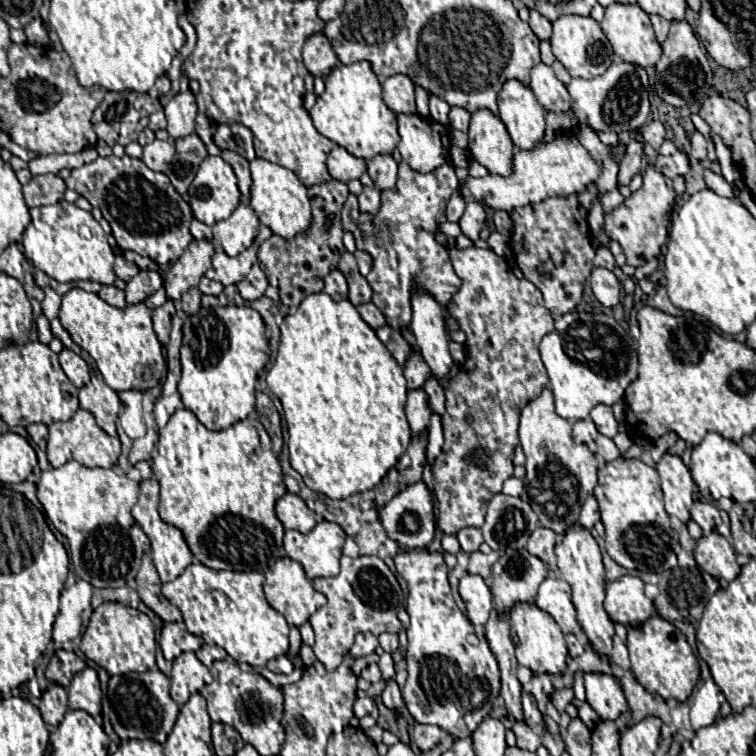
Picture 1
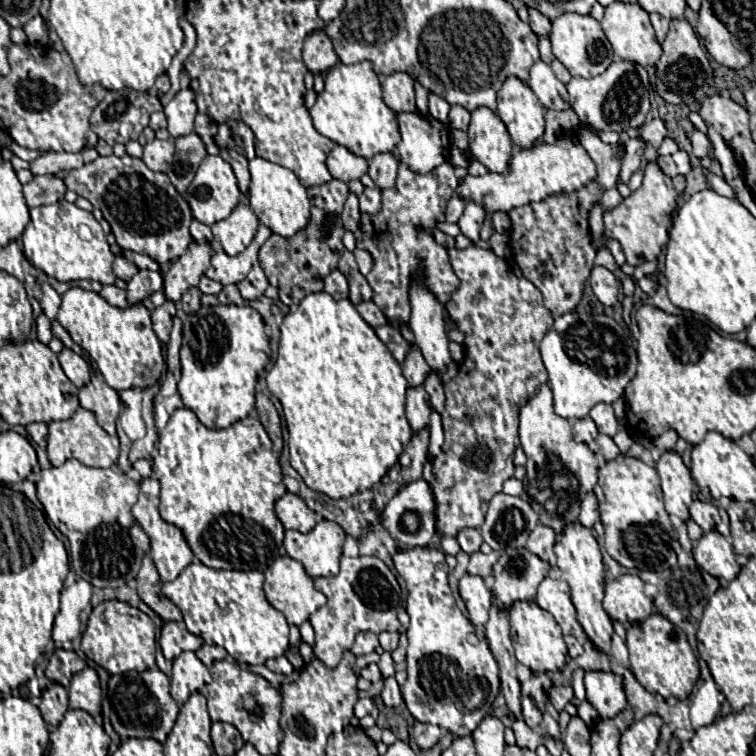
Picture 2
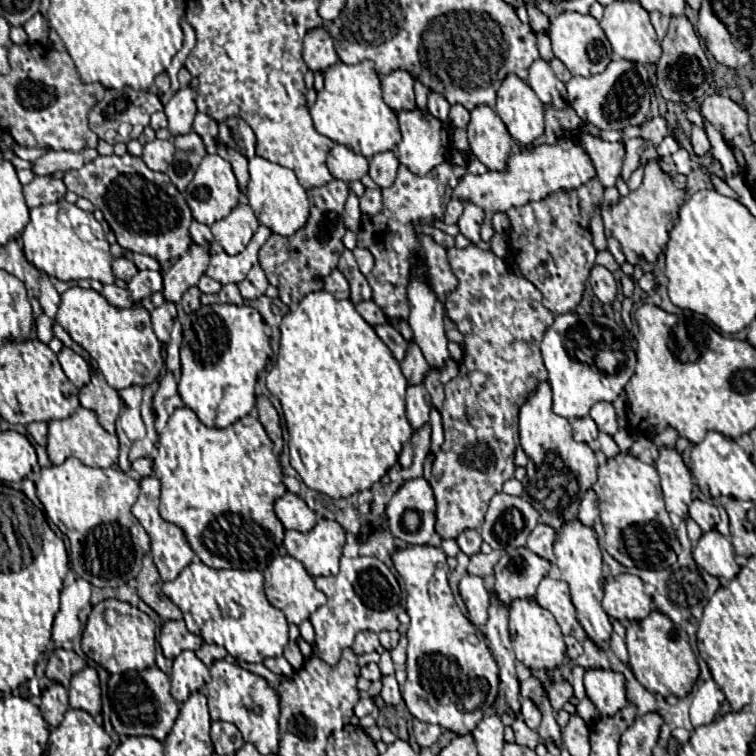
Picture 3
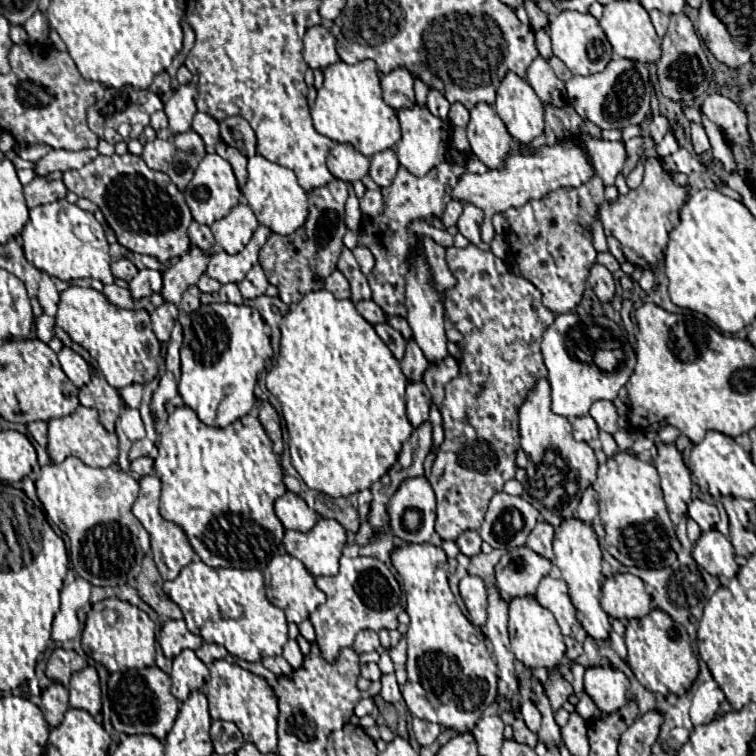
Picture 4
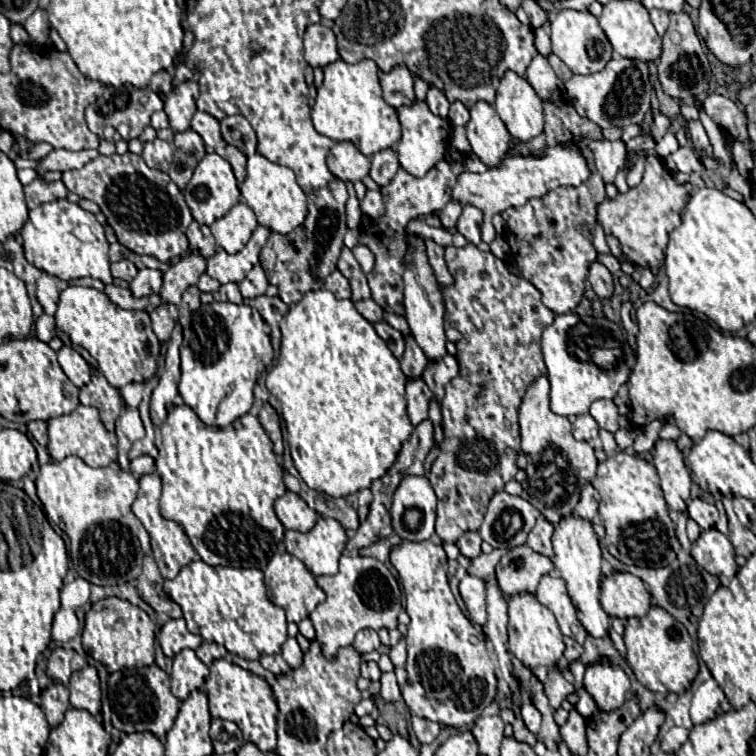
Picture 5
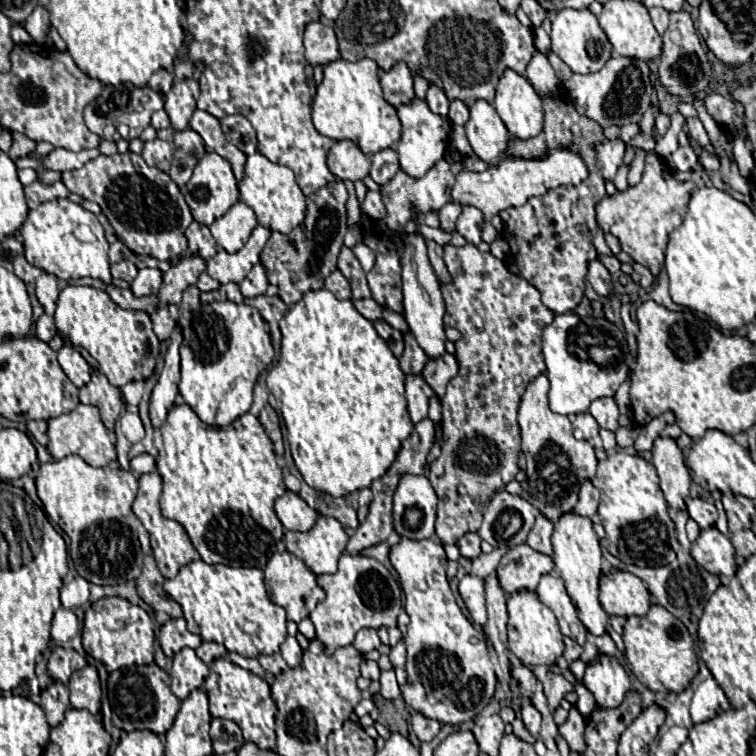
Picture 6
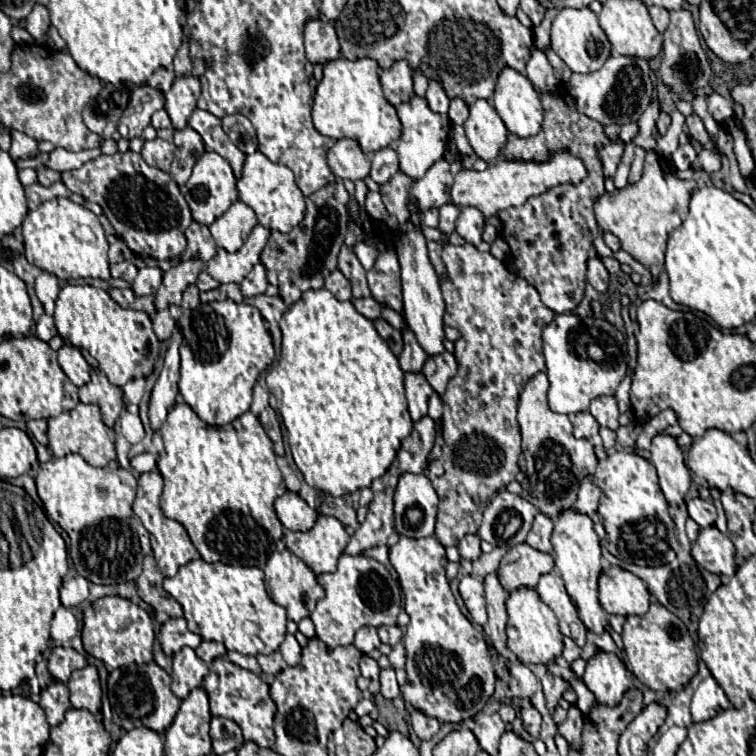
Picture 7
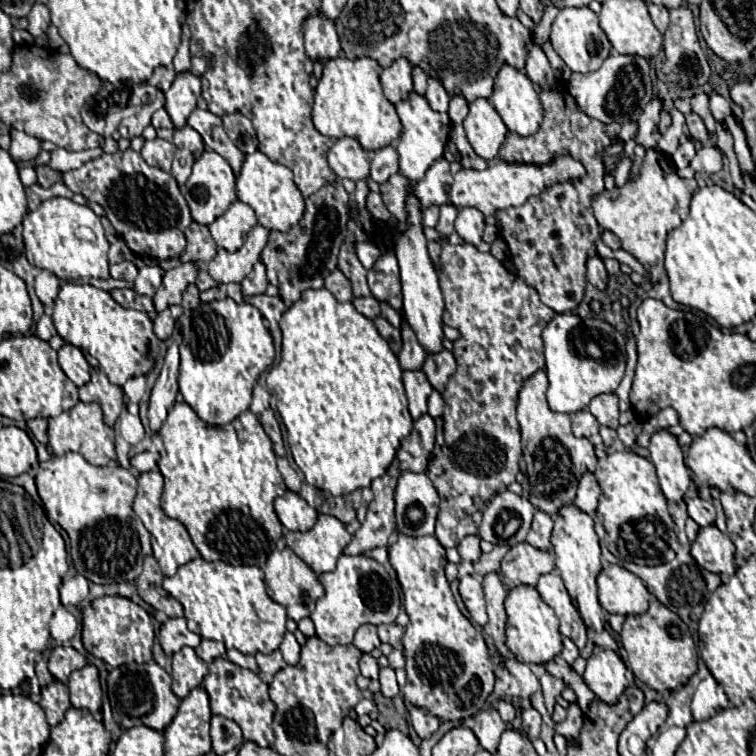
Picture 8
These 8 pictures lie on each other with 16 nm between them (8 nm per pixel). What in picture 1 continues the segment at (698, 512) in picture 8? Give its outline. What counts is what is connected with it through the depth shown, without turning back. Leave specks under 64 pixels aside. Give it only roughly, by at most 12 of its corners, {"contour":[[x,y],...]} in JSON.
{"contour":[[696,500],[692,520],[704,534],[716,530],[720,512],[714,504]]}

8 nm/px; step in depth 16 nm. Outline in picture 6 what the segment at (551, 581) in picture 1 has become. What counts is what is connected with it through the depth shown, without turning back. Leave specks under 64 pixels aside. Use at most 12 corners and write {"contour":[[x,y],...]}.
{"contour":[[544,574],[536,588],[558,618],[560,632],[580,646],[586,628],[578,618],[564,580]]}

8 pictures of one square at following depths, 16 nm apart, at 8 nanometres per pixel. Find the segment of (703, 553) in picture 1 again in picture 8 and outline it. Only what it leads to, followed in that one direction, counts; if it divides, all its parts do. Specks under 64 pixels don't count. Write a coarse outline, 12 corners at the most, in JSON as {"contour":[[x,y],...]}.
{"contour":[[716,526],[700,528],[694,560],[732,576],[734,544]]}

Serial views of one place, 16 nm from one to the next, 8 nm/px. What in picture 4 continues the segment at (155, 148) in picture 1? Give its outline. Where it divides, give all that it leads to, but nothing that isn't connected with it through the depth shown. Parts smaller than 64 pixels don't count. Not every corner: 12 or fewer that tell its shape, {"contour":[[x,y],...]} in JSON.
{"contour":[[156,138],[144,144],[148,168],[166,172],[172,164],[172,142]]}

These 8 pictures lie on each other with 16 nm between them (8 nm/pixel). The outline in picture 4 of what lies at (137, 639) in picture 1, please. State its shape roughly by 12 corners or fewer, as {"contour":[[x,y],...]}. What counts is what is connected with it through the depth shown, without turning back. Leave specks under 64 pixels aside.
{"contour":[[118,598],[92,604],[84,652],[108,672],[154,664],[154,622]]}

